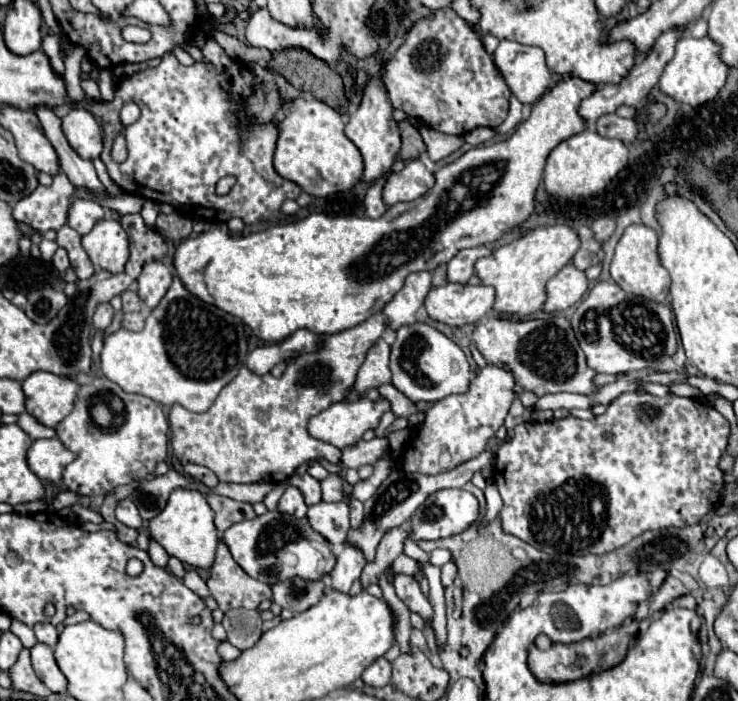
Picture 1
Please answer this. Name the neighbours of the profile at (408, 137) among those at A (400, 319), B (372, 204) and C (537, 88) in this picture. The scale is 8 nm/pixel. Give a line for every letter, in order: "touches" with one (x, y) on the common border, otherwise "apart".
A: apart
B: apart
C: apart

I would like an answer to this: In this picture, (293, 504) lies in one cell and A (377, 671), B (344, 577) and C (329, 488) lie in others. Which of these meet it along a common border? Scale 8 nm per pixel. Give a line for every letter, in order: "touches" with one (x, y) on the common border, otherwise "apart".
A: apart
B: apart
C: apart

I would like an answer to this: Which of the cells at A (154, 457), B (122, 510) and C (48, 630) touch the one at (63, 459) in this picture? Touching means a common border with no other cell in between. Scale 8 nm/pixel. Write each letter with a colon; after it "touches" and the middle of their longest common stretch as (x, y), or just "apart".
A: touches (69, 462)
B: apart
C: apart

